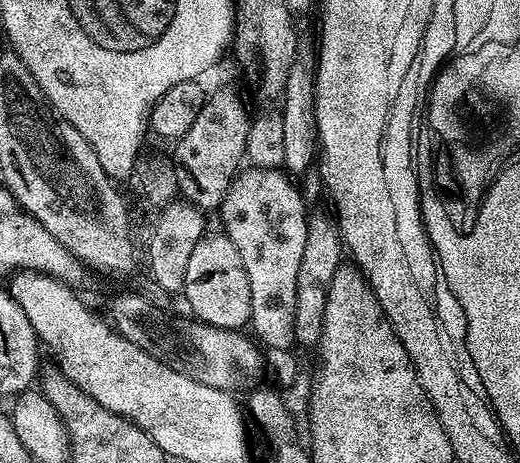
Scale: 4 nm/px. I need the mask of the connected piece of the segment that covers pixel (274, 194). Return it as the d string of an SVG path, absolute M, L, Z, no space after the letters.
M255 168L241 169L226 192L224 203L220 205L218 217L224 221L223 233L234 242L238 253L242 256L246 276L250 284L250 308L252 317L250 330L265 347L292 350L295 338L295 293L300 281L298 268L302 263L302 252L306 245L310 211L304 207L304 198L300 190L292 182L283 169L258 170Z

